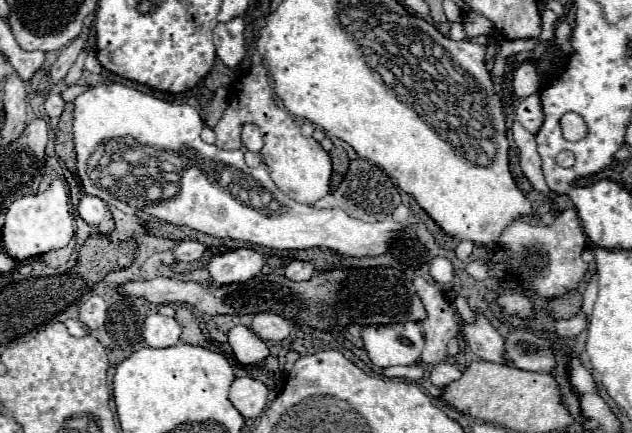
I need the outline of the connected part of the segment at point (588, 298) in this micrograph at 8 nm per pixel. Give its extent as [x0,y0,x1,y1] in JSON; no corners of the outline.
[583,271,597,319]

